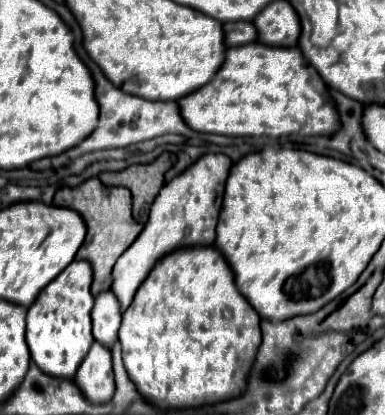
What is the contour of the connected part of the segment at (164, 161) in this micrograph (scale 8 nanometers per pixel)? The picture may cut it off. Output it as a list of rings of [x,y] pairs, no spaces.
[[[168,155],[156,157],[148,165],[130,165],[118,173],[100,173],[98,179],[108,187],[126,187],[132,193],[132,211],[138,223],[146,223],[150,205],[164,185],[164,173],[170,169]]]

